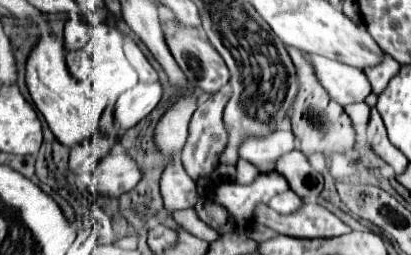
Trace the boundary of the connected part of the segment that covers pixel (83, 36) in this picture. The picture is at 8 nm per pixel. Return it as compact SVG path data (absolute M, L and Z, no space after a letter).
M75 17L71 21L67 21L65 25L65 33L63 33L63 43L65 49L83 49L89 41L89 33L87 33L87 23L81 21L81 17Z

